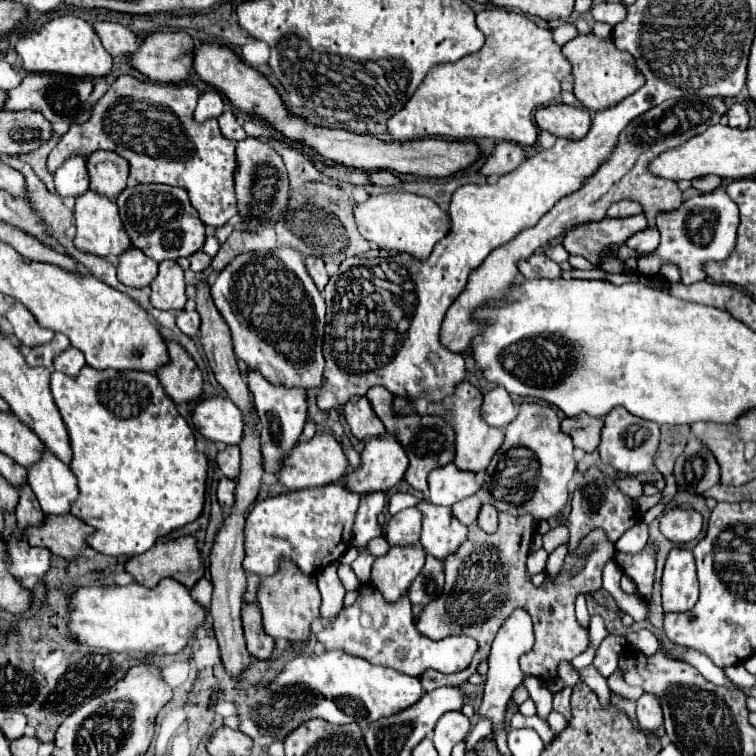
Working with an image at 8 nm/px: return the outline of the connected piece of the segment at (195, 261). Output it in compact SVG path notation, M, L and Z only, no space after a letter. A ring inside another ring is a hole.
M196 251L196 253L190 257L190 269L192 269L194 273L204 271L210 263L212 263L212 257L208 257L204 251Z

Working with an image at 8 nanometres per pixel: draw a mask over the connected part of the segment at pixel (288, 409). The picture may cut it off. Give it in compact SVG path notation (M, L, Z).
M246 369L246 381L248 389L254 397L254 407L260 417L260 441L262 441L262 455L264 455L264 469L268 473L278 473L282 467L284 457L290 453L290 449L298 443L302 435L302 427L306 423L306 409L308 409L308 399L304 389L286 389L272 385L262 377L262 373L256 373L254 369Z

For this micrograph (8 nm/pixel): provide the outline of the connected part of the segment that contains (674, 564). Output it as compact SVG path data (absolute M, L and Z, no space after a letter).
M674 547L666 559L662 575L664 611L690 611L698 601L698 579L694 555L688 549Z

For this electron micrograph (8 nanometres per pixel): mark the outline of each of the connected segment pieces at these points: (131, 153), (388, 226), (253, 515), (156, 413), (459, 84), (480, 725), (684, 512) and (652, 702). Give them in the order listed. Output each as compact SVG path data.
M130 75L118 77L106 95L94 105L92 117L88 123L72 125L66 135L60 137L58 145L52 149L46 161L48 173L54 173L70 155L84 153L90 155L94 151L114 151L122 155L130 163L130 177L138 183L162 183L162 185L174 185L188 191L192 207L198 211L204 225L210 227L222 227L228 223L230 217L234 217L238 211L236 207L236 193L234 193L234 169L236 169L236 143L226 139L220 133L218 121L210 119L204 123L194 121L194 107L198 101L198 87L196 85L162 85L162 83L150 83L140 81Z
M390 191L380 195L370 195L364 203L354 205L354 219L360 235L382 247L392 249L398 253L410 253L412 257L426 259L434 245L446 237L446 231L450 229L450 217L446 211L442 211L432 199L412 195L406 191Z
M340 483L290 491L258 501L246 517L244 569L263 580L278 571L278 561L284 557L292 559L302 573L316 573L338 561L350 547L358 501L360 497Z
M88 365L82 367L82 371L76 377L68 377L60 371L52 373L52 381L50 381L50 389L54 395L56 405L60 407L60 415L66 423L68 429L68 437L70 437L70 447L72 447L72 459L70 459L70 469L78 479L78 499L72 503L70 513L78 519L82 519L84 523L88 523L90 527L94 527L94 533L86 539L88 545L102 553L102 555L140 555L144 551L148 551L158 537L164 537L166 533L194 521L204 507L204 485L206 485L206 473L208 473L208 459L204 453L198 453L194 447L194 433L190 429L190 425L184 421L184 417L180 417L180 413L176 411L174 401L166 395L166 391L162 389L158 377L154 373L146 373L146 371L116 371L116 369L92 369Z
M488 9L476 15L476 27L486 35L480 51L462 57L456 63L434 65L426 81L416 89L402 113L388 121L388 133L394 141L412 141L424 137L444 137L454 141L492 137L500 141L514 141L518 145L534 145L538 131L532 123L532 111L540 105L550 105L560 97L560 81L570 73L570 61L562 55L562 47L554 43L552 31L538 27L526 15L508 9Z
M480 719L480 721L476 723L476 727L470 731L468 739L466 739L466 751L470 751L480 739L488 737L490 733L492 733L492 723L490 723L490 719Z
M668 509L660 519L660 531L672 543L688 543L698 537L702 529L702 515L694 509Z
M644 693L638 699L636 717L638 717L640 729L644 729L644 731L656 731L662 725L662 707L660 707L658 697L654 697L652 693Z

